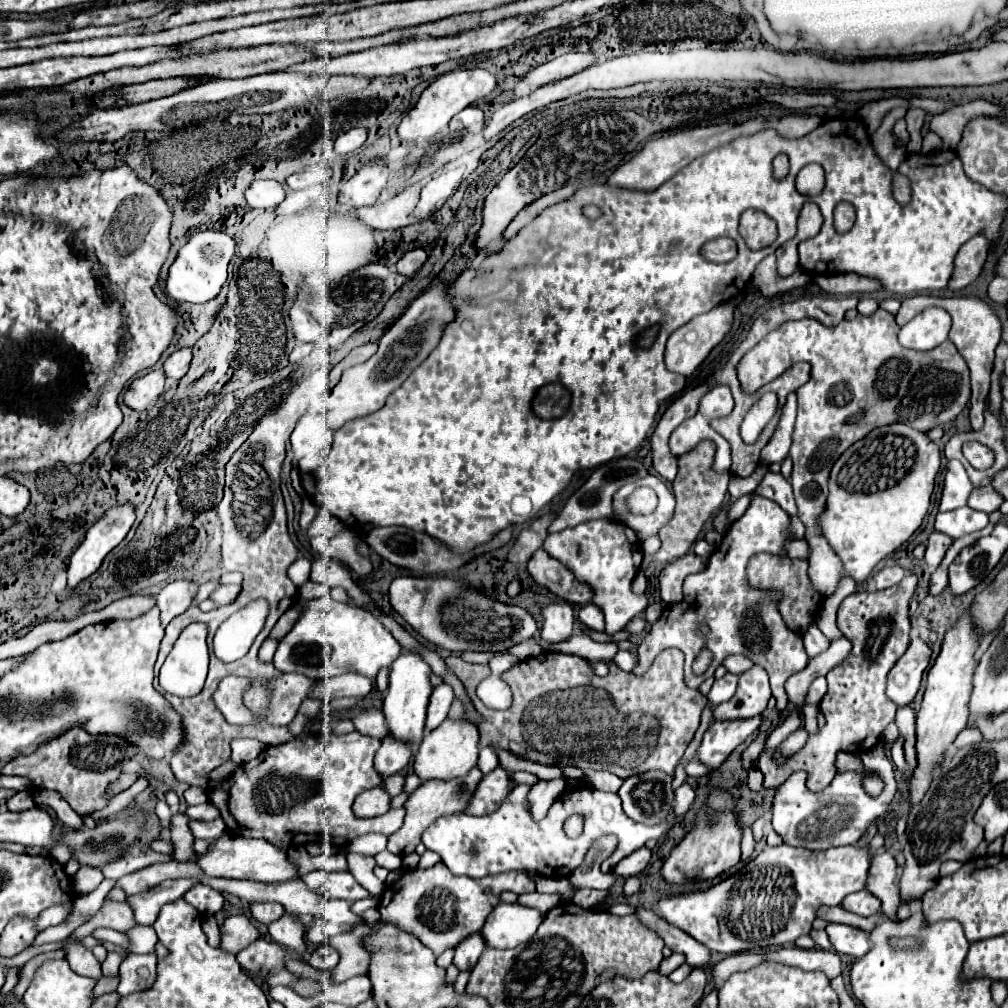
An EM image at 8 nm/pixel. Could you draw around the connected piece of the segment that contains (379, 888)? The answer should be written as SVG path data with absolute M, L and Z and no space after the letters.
M348 853L348 867L350 867L350 873L356 877L356 881L360 885L364 885L370 895L382 895L385 889L385 883L381 882L372 873L376 861L374 857L368 857L368 855L358 855L358 853Z

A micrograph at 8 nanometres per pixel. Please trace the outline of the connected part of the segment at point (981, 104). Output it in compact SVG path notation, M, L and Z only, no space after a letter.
M976 99L964 105L956 105L946 109L944 113L938 113L932 117L930 121L930 129L942 139L942 149L950 149L954 151L960 143L962 137L962 129L964 125L978 117L978 115L988 115L988 117L998 117L1000 115L1000 107L984 101L984 99Z

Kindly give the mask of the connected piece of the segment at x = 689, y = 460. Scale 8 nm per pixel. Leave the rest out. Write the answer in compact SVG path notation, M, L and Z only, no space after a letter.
M704 441L694 451L678 457L678 475L672 483L674 497L676 497L676 511L674 511L672 521L660 531L662 547L652 557L646 557L644 565L666 563L666 561L686 555L692 543L696 541L702 525L712 517L712 513L716 513L722 507L730 475L720 475L712 471L712 455L714 455L714 445L710 441Z

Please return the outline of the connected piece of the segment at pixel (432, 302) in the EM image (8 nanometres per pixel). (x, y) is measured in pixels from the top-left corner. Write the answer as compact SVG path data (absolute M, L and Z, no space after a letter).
M436 279L432 287L424 291L420 297L416 297L406 309L406 313L384 333L384 337L378 343L378 351L368 361L344 371L342 379L338 381L326 403L326 421L334 431L354 417L378 411L384 405L386 397L394 389L398 389L406 381L406 377L432 353L432 349L440 341L444 325L448 325L454 319L454 309L446 297L448 287L450 283L442 283L440 279Z

